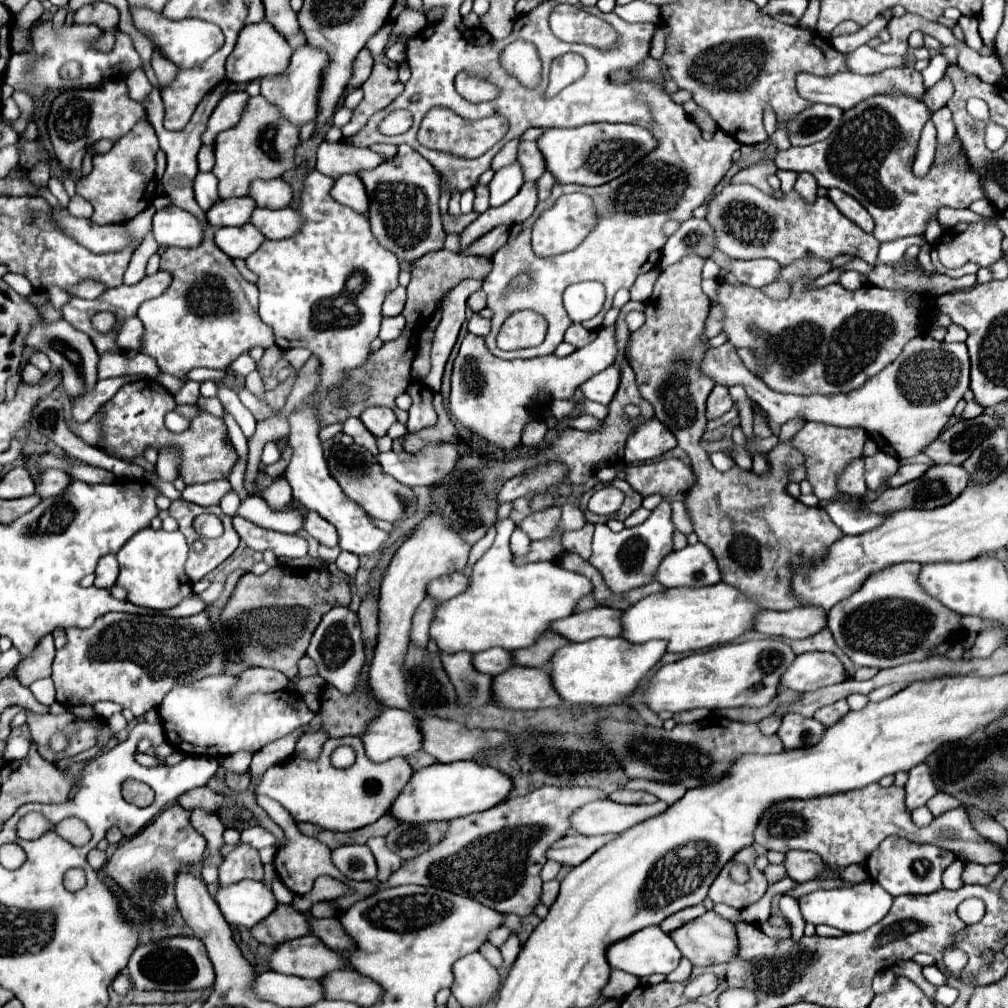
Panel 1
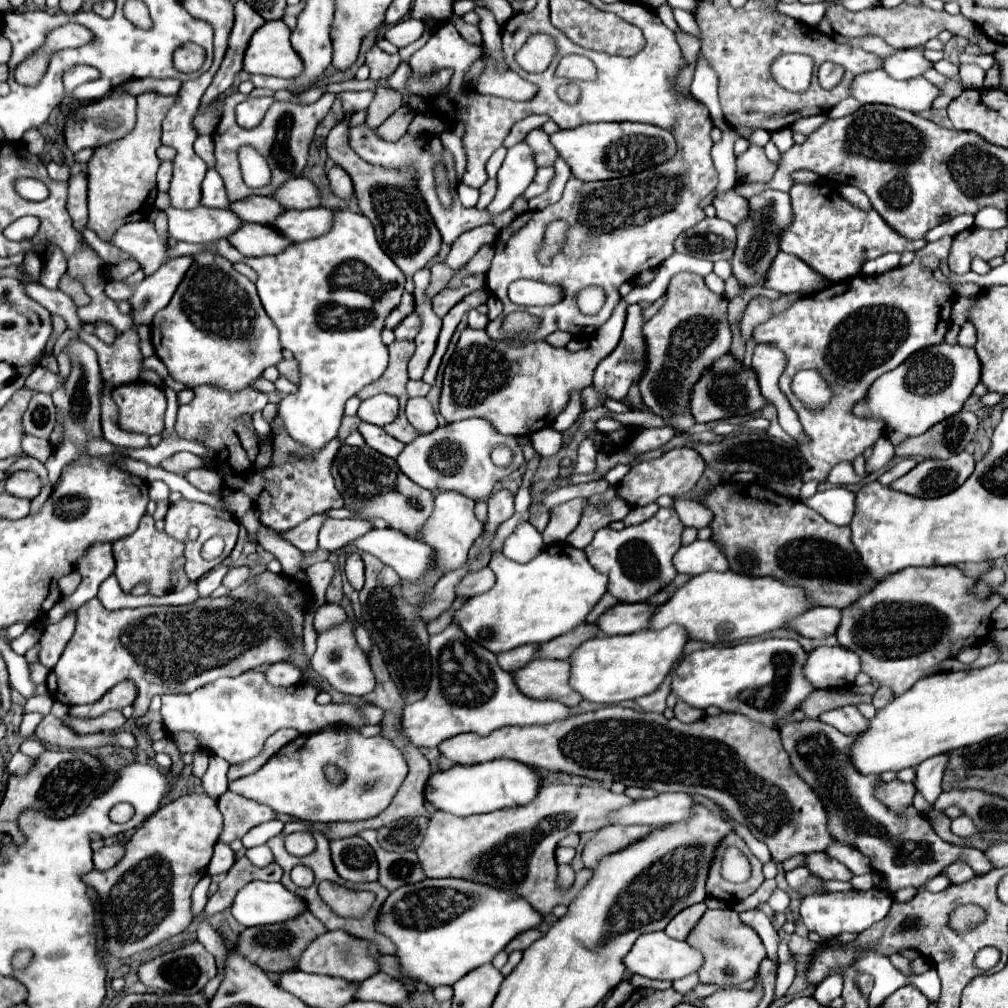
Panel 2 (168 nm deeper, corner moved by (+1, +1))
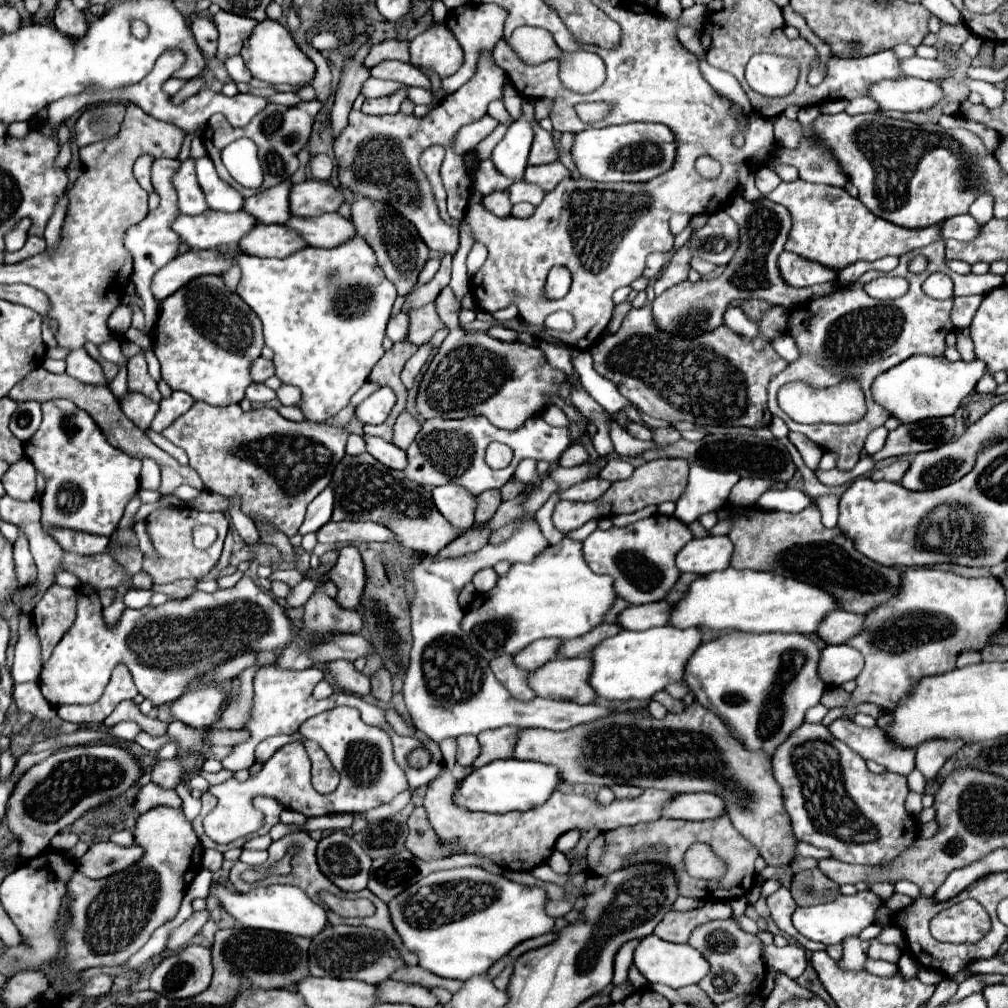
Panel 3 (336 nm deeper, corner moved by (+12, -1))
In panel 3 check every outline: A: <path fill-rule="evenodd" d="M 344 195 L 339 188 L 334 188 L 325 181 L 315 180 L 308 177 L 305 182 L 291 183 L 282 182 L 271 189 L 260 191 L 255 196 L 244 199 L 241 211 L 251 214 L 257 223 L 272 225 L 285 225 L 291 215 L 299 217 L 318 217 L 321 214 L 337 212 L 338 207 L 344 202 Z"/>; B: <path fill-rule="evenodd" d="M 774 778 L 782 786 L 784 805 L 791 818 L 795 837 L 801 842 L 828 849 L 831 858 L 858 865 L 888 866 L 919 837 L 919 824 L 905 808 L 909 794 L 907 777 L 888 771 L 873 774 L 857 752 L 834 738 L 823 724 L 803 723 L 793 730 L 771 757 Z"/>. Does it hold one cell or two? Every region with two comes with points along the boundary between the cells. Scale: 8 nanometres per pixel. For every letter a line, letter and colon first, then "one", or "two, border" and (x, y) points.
A: two, border (291, 183), (288, 195), (288, 208), (291, 214)
B: one

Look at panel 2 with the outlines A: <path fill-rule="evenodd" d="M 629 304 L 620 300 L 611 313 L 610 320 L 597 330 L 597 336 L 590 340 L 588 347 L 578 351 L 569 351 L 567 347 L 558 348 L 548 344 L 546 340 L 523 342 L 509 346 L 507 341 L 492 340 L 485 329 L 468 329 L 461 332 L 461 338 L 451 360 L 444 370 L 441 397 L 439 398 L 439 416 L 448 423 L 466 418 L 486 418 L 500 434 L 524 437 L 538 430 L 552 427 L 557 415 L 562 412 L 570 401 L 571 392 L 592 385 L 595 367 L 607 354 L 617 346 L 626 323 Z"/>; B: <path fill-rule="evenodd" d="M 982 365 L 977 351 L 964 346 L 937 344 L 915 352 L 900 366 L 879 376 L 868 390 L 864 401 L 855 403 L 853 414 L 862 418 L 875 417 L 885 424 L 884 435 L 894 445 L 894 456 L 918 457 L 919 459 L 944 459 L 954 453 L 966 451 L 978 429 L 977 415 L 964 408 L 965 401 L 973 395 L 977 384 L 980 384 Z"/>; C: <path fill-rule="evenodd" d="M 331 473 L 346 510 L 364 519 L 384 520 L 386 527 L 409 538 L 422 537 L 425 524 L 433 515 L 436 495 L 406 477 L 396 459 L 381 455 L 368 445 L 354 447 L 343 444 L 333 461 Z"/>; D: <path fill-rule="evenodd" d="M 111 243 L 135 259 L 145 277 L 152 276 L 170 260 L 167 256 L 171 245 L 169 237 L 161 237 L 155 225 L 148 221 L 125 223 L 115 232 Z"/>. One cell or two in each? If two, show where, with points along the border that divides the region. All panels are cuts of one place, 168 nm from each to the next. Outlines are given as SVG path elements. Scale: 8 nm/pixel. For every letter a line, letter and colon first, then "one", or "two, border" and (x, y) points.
A: one
B: two, border (964, 408), (945, 419), (937, 421), (918, 435), (906, 436), (895, 447)
C: one
D: one

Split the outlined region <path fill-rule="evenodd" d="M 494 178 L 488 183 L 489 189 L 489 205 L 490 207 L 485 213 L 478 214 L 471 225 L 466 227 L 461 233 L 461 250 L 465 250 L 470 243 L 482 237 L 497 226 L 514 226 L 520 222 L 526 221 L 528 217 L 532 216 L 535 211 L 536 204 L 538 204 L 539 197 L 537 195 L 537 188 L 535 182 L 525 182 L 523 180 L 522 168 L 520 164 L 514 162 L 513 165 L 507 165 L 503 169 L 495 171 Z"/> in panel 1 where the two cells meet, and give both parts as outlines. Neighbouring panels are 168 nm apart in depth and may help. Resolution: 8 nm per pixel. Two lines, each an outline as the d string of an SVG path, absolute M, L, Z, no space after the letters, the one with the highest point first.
M514 162L503 169L495 171L494 178L488 183L490 207L500 207L518 194L525 183L520 164Z
M525 182L518 194L500 207L489 207L485 213L478 214L471 225L461 233L461 250L497 226L514 226L532 216L539 197L535 182Z

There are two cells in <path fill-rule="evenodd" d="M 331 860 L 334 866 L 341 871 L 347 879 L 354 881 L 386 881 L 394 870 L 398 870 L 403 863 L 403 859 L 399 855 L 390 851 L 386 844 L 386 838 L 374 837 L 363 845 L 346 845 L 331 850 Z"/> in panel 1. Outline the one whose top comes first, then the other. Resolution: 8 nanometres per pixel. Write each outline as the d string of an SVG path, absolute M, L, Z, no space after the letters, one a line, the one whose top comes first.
M374 837L367 843L368 848L372 850L377 864L377 880L386 881L394 870L398 870L403 863L403 859L399 855L390 851L386 844L386 838Z
M346 845L331 850L334 866L347 879L354 881L377 881L377 864L368 845Z

